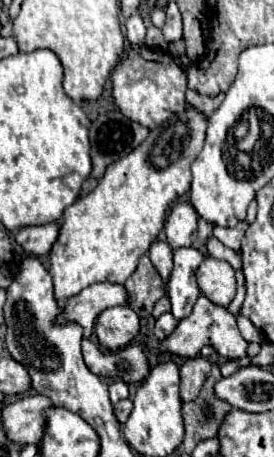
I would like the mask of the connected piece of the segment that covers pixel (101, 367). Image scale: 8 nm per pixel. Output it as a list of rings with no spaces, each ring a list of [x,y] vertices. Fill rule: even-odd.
[[[83,340],[81,350],[85,364],[93,374],[119,378],[127,384],[141,382],[145,380],[145,374],[149,374],[149,358],[141,344],[129,344],[117,352],[103,352],[95,342]]]

